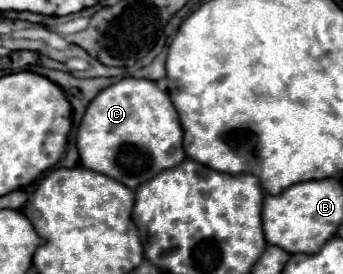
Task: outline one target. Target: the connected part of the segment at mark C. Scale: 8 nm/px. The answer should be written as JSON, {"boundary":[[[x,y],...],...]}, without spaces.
{"boundary":[[[122,78],[104,88],[88,104],[78,128],[76,148],[84,168],[110,176],[132,190],[152,180],[162,170],[176,168],[186,158],[182,128],[172,100],[156,82],[138,78]]]}

